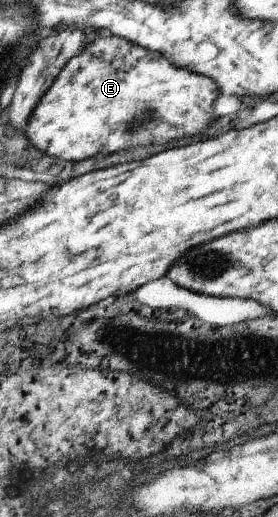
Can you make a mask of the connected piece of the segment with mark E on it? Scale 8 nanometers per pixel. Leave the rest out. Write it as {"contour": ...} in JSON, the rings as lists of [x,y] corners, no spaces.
{"contour":[[[112,34],[100,36],[86,45],[84,53],[78,53],[68,61],[26,127],[24,134],[40,151],[67,161],[85,161],[101,155],[111,155],[122,149],[134,149],[154,145],[160,141],[176,141],[182,137],[204,134],[206,127],[214,123],[212,101],[218,89],[210,77],[178,69],[166,61],[160,53],[134,45],[128,39]]]}

